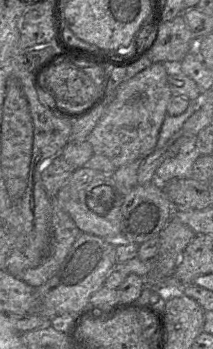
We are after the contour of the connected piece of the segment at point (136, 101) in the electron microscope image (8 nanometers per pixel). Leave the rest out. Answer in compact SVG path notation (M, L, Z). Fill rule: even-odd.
M152 63L134 77L124 80L87 138L93 152L106 156L113 165L120 168L130 162L143 160L155 149L167 108L173 96L168 84L169 66Z

